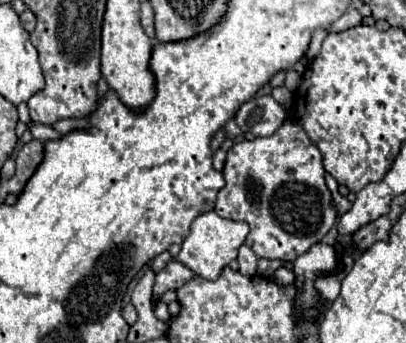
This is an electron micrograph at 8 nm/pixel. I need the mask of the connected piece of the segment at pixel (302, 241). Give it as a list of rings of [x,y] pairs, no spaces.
[[[286,121],[270,137],[256,137],[252,141],[242,141],[230,147],[222,175],[226,179],[226,187],[220,189],[214,211],[220,217],[244,221],[250,225],[246,245],[256,253],[256,257],[296,261],[312,245],[320,243],[336,221],[338,213],[332,203],[330,189],[326,187],[326,171],[322,165],[322,155],[318,147],[306,137],[302,127],[294,121]]]

